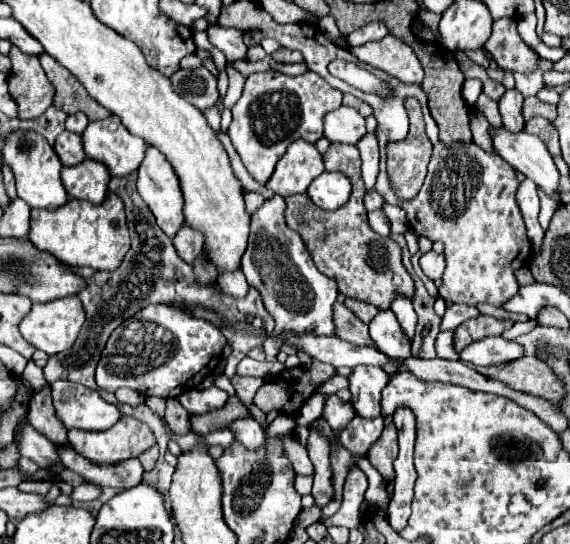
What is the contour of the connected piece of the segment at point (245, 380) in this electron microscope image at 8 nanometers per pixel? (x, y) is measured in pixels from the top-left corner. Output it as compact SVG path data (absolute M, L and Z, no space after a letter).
M233 376L231 384L237 390L237 396L253 410L253 396L257 392L257 388L261 386L261 382L265 382L263 378L253 378L253 376Z

